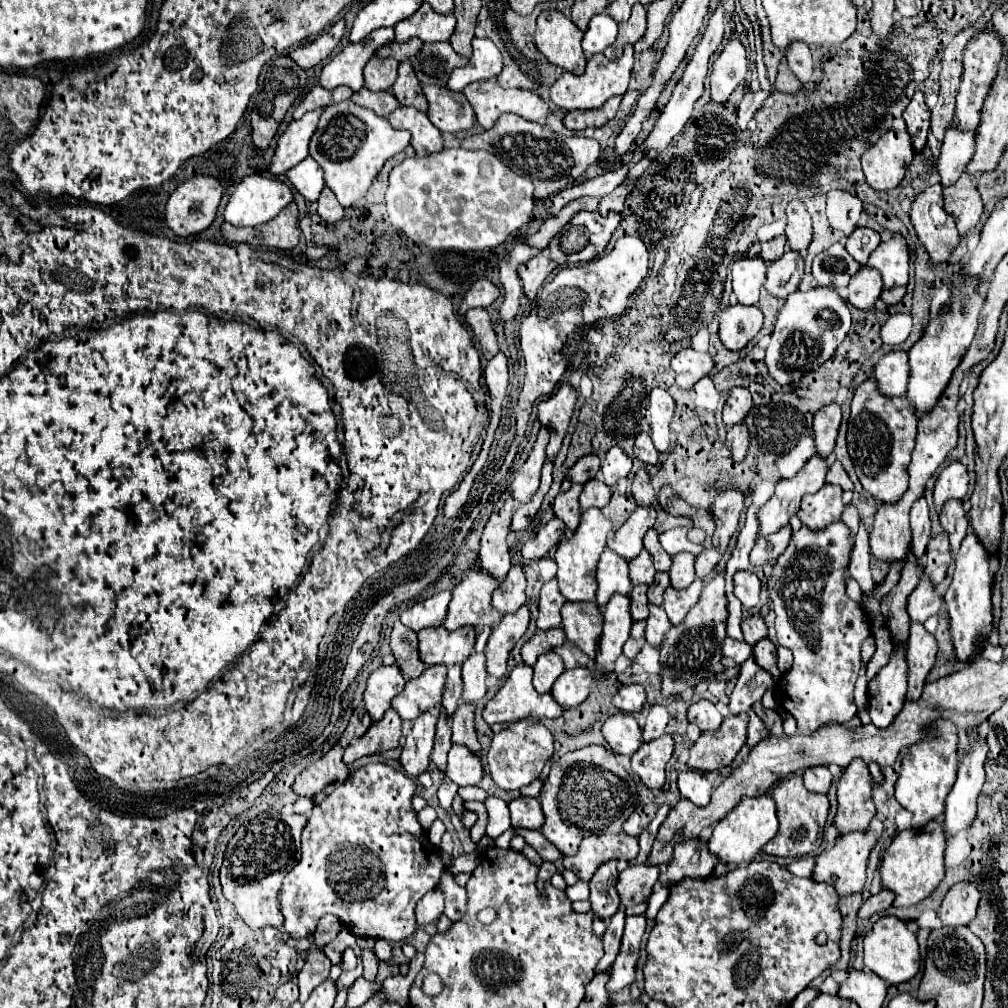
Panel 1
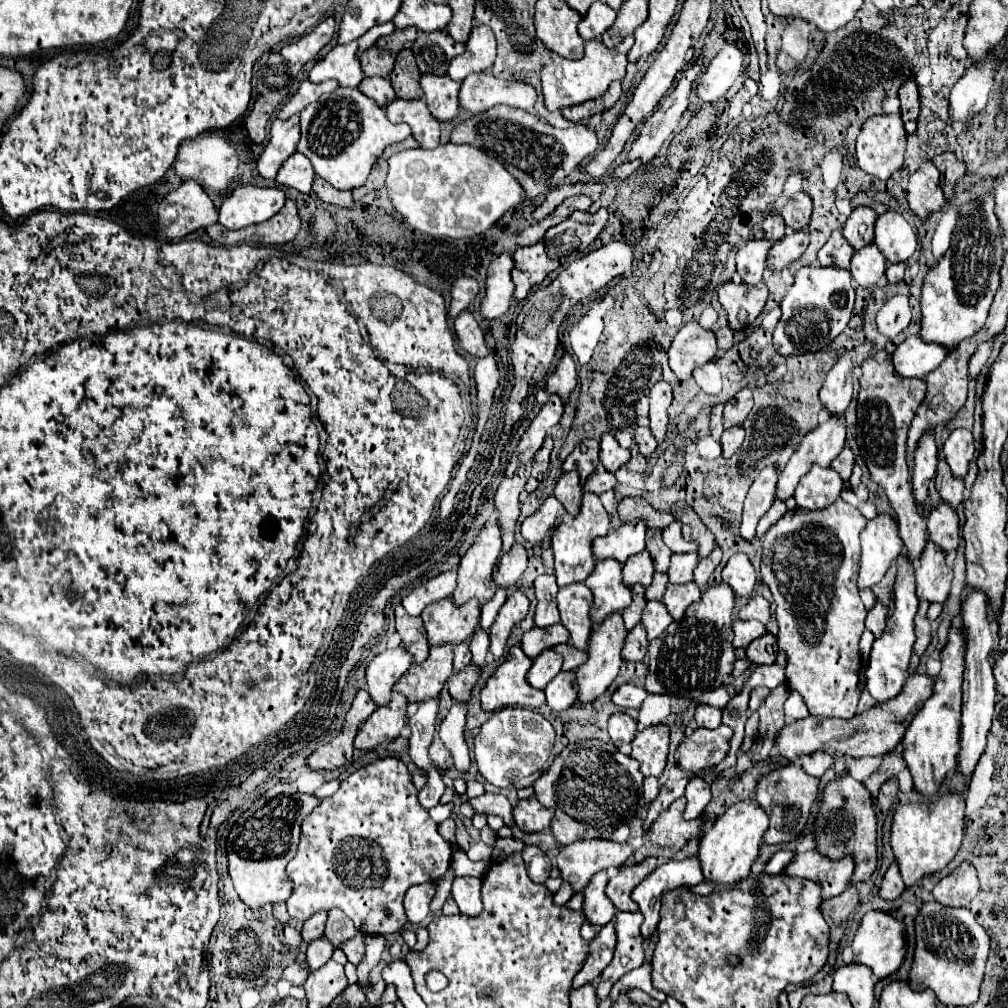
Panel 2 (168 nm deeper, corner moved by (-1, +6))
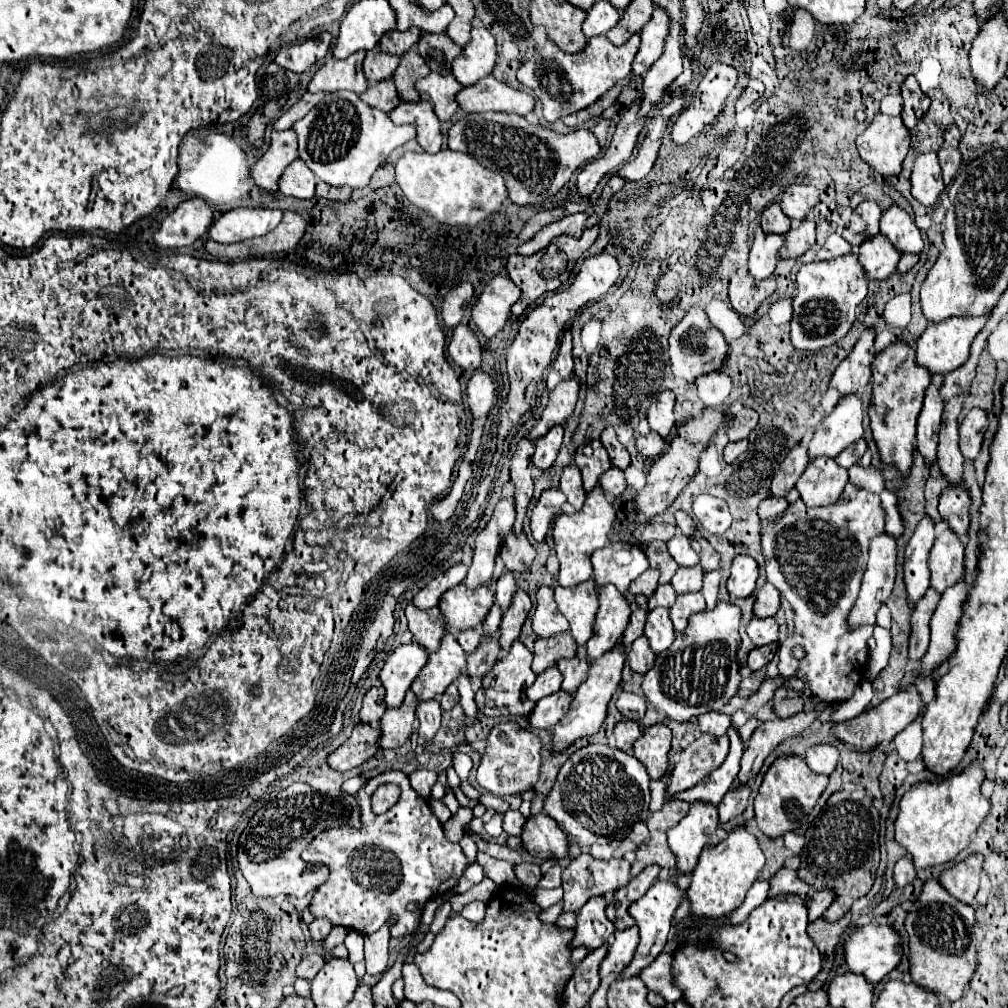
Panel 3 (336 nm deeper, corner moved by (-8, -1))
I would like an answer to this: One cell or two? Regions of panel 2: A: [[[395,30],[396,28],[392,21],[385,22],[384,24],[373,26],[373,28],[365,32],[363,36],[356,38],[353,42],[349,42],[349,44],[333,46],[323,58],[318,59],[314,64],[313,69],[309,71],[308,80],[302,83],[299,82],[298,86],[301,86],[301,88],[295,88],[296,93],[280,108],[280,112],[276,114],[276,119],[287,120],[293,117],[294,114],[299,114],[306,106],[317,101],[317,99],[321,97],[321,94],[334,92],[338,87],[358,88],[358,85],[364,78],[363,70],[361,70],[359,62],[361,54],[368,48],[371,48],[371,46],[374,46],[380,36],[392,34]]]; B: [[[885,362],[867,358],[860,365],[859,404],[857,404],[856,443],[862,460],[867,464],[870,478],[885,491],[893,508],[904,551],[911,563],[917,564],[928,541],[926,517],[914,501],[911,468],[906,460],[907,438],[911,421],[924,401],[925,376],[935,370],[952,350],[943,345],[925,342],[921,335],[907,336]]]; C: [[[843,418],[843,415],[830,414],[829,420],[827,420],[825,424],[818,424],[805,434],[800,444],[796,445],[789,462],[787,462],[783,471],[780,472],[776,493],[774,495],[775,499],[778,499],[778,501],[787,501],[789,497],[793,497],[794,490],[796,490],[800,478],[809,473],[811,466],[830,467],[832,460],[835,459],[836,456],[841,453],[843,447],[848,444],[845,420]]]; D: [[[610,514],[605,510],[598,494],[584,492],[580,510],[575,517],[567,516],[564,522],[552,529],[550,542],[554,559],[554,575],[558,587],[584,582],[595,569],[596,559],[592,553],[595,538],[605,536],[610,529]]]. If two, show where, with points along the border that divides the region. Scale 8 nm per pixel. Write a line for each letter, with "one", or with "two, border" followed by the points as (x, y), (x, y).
A: two, border (308, 79), (313, 82), (332, 79), (339, 86)
B: two, border (890, 358), (893, 368), (900, 375), (921, 377), (923, 379)
C: one
D: one

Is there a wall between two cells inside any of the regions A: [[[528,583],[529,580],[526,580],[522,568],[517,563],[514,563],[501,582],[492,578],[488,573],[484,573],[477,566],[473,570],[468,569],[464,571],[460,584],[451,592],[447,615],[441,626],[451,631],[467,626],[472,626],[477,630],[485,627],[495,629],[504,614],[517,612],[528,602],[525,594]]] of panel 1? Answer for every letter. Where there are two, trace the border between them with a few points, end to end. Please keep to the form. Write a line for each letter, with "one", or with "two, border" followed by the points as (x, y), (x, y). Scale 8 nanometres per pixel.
A: two, border (499, 582), (491, 593), (490, 603), (502, 615)

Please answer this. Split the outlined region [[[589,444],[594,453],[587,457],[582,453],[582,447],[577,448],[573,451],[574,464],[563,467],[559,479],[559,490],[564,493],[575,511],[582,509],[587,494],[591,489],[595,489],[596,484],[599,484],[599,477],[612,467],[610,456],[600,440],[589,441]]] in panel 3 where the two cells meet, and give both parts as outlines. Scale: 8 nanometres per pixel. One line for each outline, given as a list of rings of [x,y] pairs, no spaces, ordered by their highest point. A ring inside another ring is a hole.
[[[600,440],[589,441],[589,444],[594,452],[589,457],[582,453],[582,447],[573,451],[575,453],[574,464],[581,471],[583,488],[586,494],[590,493],[591,489],[595,489],[596,484],[599,484],[599,477],[602,473],[612,467],[610,456],[608,456]]]
[[[569,464],[563,467],[563,473],[560,476],[559,490],[564,493],[568,503],[576,509],[575,511],[580,511],[587,496],[583,488],[580,469],[577,469],[575,464]]]

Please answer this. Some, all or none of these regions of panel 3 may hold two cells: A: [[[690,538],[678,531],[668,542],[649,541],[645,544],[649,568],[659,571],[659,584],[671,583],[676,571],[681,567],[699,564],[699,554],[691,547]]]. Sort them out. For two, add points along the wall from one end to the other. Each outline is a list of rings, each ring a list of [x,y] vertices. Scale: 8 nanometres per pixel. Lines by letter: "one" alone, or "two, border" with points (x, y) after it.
A: two, border (667, 542), (667, 551), (679, 565)

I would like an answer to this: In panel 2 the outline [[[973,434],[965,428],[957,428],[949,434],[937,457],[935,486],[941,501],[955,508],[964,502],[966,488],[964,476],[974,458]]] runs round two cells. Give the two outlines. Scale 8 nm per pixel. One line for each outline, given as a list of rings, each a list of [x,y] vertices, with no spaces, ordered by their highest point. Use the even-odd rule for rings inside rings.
[[[957,428],[949,434],[942,453],[954,477],[964,478],[974,458],[973,434],[965,428]]]
[[[944,454],[937,457],[937,468],[935,473],[935,486],[941,501],[949,503],[955,508],[964,502],[966,488],[963,478],[954,477],[944,458]]]

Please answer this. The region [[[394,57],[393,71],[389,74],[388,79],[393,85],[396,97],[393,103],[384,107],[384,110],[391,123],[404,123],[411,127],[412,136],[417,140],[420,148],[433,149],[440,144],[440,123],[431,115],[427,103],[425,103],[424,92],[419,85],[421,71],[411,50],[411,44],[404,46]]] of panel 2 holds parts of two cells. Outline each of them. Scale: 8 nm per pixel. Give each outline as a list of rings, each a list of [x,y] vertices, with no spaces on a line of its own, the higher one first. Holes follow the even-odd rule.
[[[411,44],[404,46],[394,57],[393,71],[388,79],[393,85],[396,97],[403,100],[424,99],[423,89],[419,85],[421,71],[411,50]]]
[[[395,97],[394,102],[384,110],[391,123],[404,123],[411,127],[412,136],[420,148],[433,149],[440,144],[440,123],[431,115],[424,99],[403,100]]]

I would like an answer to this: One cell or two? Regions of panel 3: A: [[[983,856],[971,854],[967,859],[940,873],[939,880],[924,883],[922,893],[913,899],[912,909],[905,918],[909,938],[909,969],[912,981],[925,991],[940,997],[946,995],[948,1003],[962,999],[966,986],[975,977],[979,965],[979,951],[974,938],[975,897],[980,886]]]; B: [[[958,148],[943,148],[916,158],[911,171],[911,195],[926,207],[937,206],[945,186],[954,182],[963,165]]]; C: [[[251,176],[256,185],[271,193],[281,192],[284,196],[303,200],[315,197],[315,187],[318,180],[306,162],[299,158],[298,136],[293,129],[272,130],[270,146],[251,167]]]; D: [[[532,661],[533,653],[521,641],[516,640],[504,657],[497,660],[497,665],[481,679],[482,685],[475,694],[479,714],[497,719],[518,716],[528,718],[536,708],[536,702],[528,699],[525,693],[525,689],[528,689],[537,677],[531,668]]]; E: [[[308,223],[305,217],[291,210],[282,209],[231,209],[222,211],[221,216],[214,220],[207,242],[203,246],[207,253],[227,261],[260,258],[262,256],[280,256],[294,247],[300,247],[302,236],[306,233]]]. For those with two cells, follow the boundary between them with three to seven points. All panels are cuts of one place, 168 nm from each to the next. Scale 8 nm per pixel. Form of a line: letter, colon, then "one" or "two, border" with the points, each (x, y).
A: two, border (939, 880), (939, 884), (956, 899), (973, 906)
B: two, border (937, 152), (936, 156), (942, 175), (942, 182), (945, 185)
C: two, border (299, 158), (296, 158), (279, 176), (279, 191)
D: one
E: two, border (283, 212), (279, 222), (263, 235), (234, 243), (221, 243), (208, 238)

